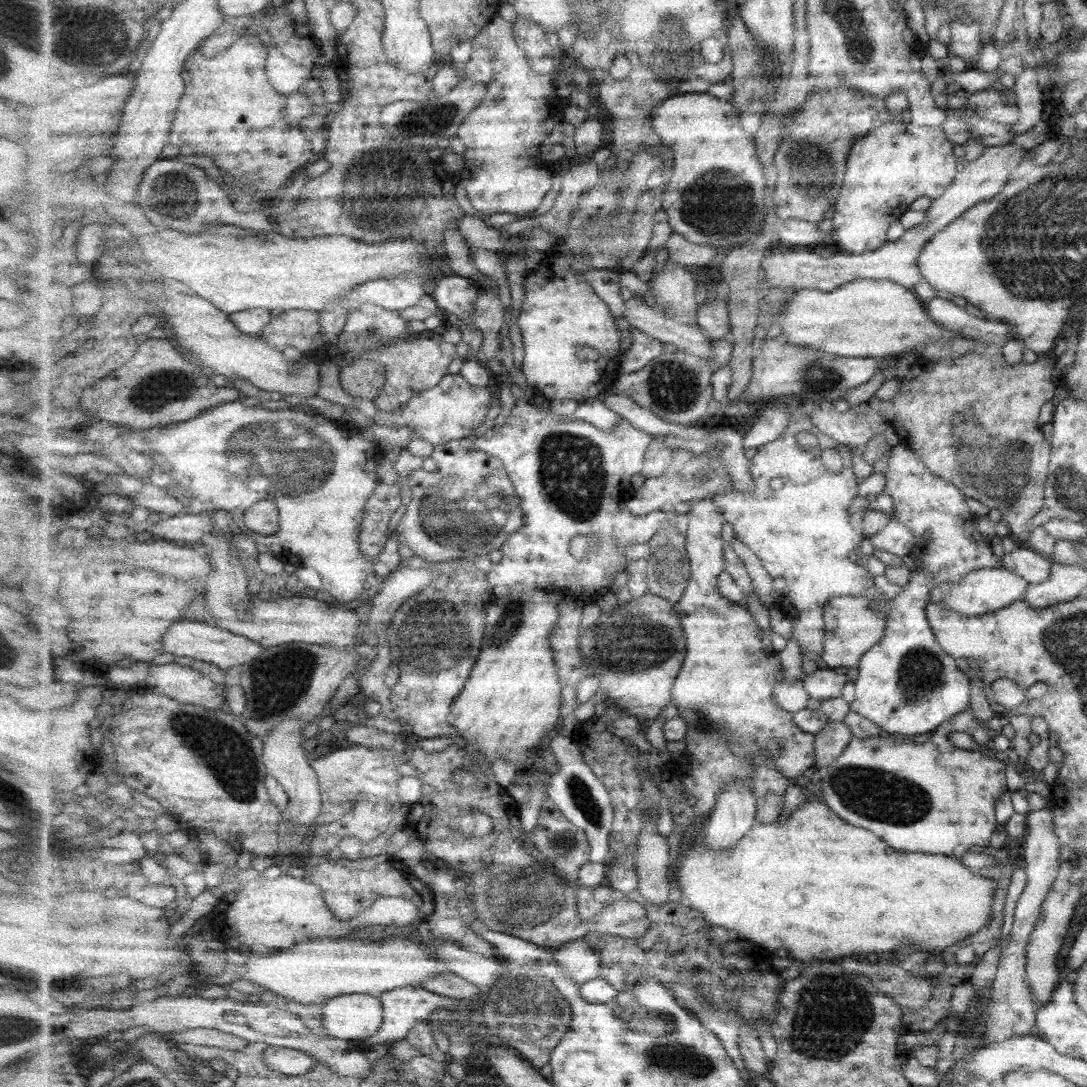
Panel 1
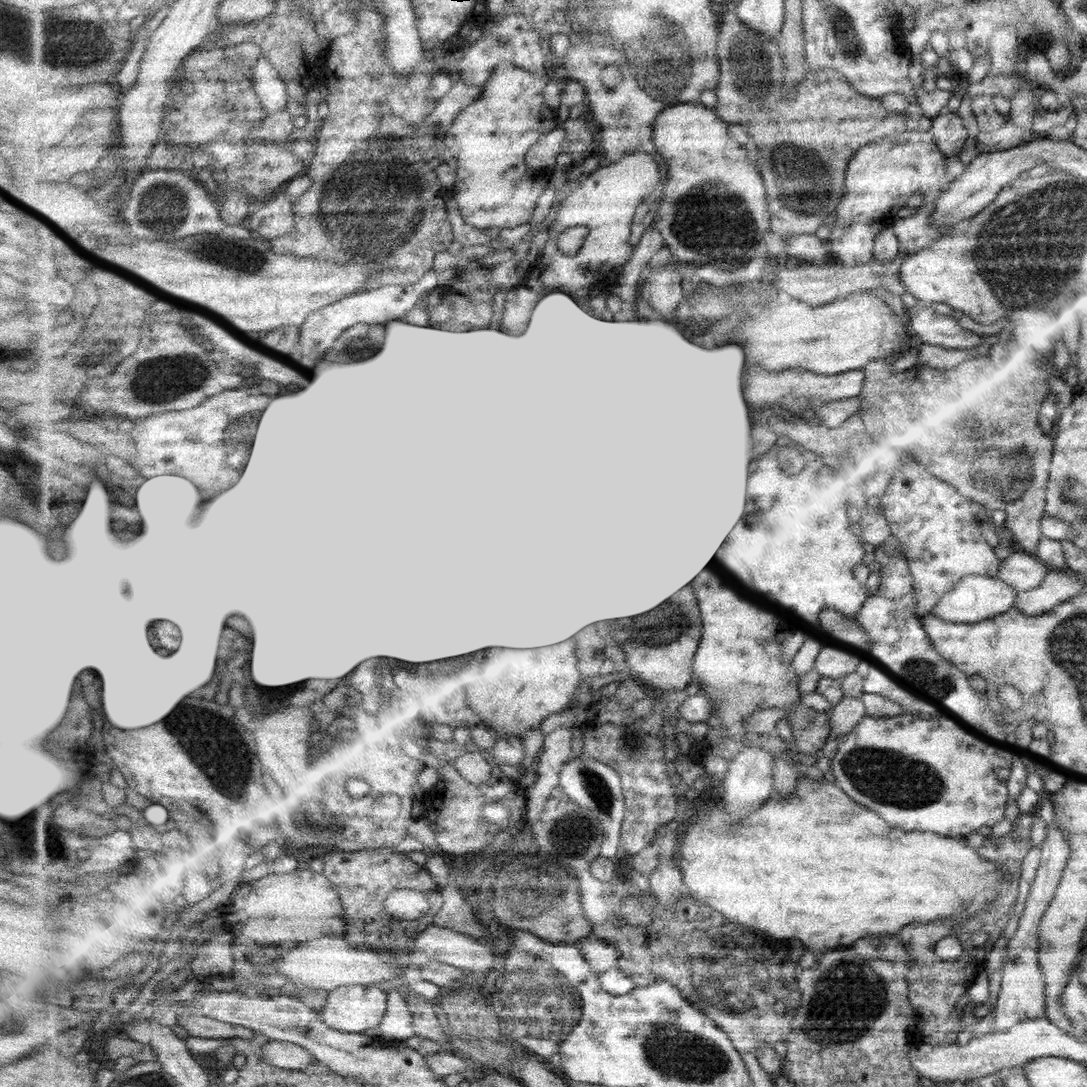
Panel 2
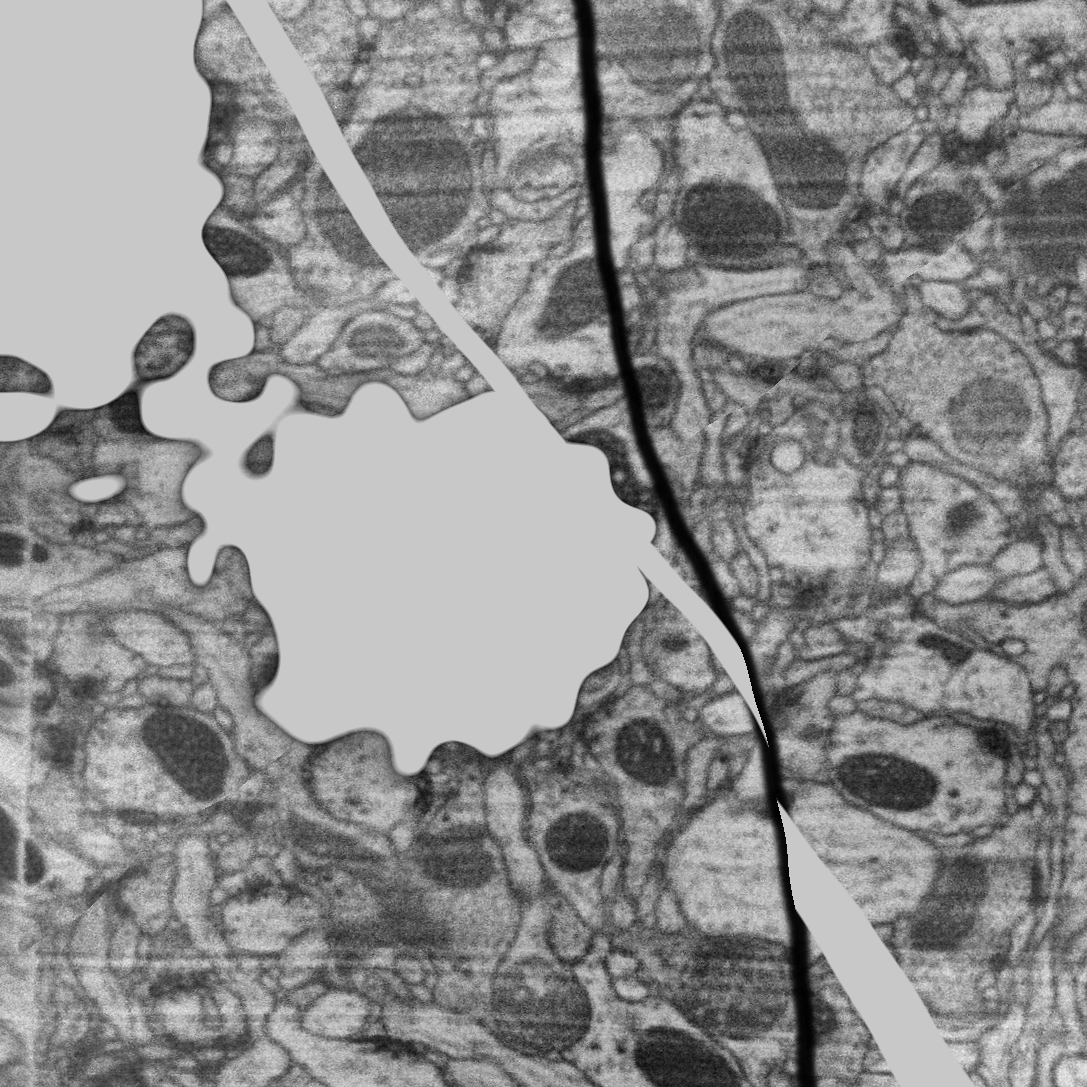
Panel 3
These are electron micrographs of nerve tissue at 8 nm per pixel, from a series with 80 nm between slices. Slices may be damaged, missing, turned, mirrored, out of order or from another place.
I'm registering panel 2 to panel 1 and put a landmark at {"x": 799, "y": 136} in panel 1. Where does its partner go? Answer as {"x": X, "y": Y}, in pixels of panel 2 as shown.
{"x": 790, "y": 145}

